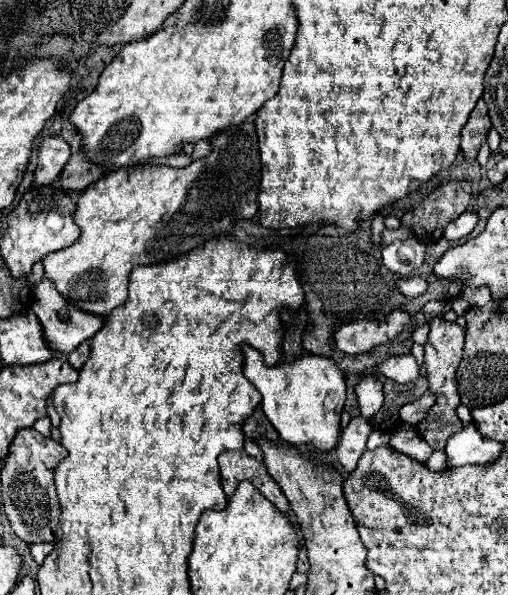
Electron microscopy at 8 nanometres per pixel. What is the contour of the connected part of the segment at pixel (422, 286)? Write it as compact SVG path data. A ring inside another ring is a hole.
M407 277L399 281L399 289L407 295L407 297L417 297L427 289L427 281L421 277Z

